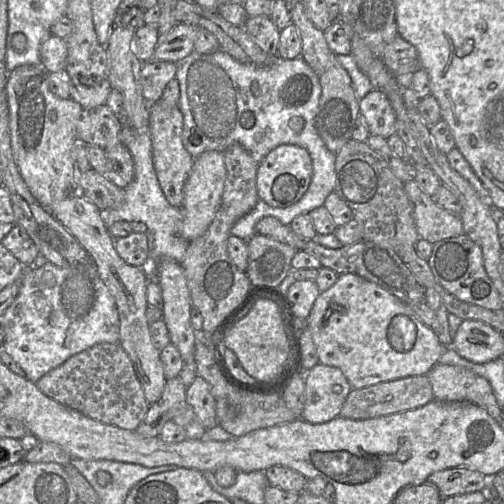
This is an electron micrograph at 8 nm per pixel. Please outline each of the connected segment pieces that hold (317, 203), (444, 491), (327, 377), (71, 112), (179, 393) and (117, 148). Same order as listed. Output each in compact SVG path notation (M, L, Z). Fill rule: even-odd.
M221 49L210 54L194 50L176 62L175 77L180 88L178 105L183 115L182 142L194 158L209 150L224 152L236 143L250 152L257 162L281 144L301 146L311 157L312 178L304 195L285 208L273 207L259 199L255 207L231 228L231 234L243 240L256 234L255 226L263 217L273 216L289 226L298 215L323 206L336 184L335 154L327 148L315 125L322 92L319 75L301 56L293 59L284 59L278 54L272 56L272 65L260 67L241 63ZM294 116L304 120L301 131L288 126L289 119Z
M465 467L448 468L429 475L427 481L434 484L442 497L487 491L489 478Z
M318 363L304 375L305 403L301 419L310 424L326 423L339 416L352 390L342 371Z
M21 65L8 73L6 96L11 148L15 163L32 196L44 208L78 193L72 150L76 123L82 107L72 98L62 99L48 87L47 72L40 65Z
M179 376L167 380L160 398L150 404L145 418L135 431L142 437L159 437L164 424L187 405L186 390Z
M121 140L113 146L103 149L107 158L104 175L118 187L126 188L133 181L135 175L131 153Z

